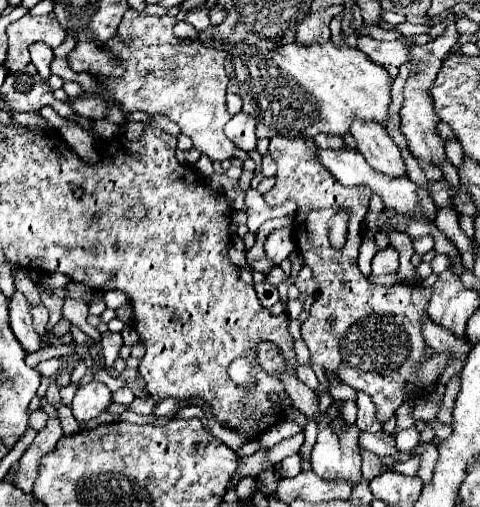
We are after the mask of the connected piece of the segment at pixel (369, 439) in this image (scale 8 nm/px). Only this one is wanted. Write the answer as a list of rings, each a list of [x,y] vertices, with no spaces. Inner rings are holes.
[[[361,431],[361,437],[359,437],[359,443],[367,449],[371,449],[373,453],[381,455],[381,457],[395,457],[399,461],[405,461],[409,457],[413,457],[413,453],[405,453],[405,455],[399,455],[395,449],[393,449],[393,437],[385,435],[383,431],[377,431],[377,435],[369,433],[369,431]]]

